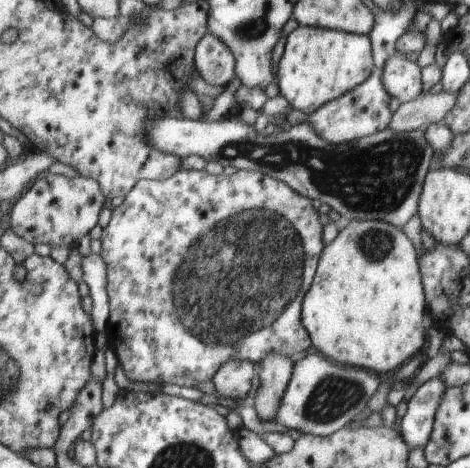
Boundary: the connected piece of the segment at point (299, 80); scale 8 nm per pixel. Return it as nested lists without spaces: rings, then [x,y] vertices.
[[[299,25],[286,38],[276,77],[280,93],[290,106],[309,114],[363,84],[371,76],[373,67],[368,35]]]

